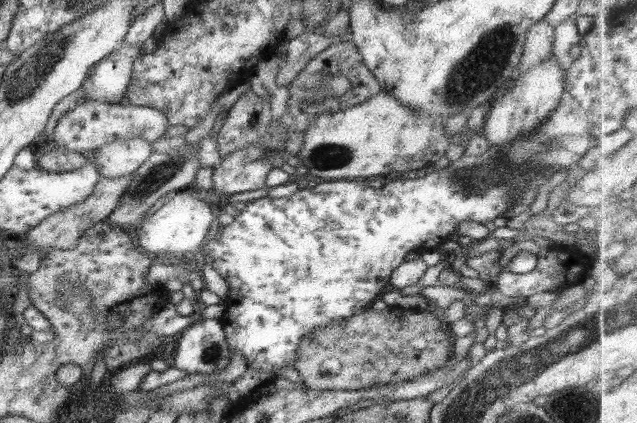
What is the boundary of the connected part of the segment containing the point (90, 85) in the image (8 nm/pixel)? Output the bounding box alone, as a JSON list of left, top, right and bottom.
[80,43,142,103]

